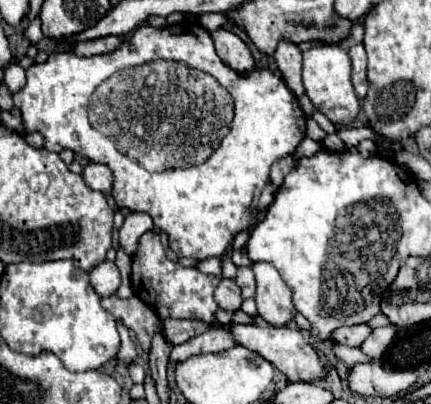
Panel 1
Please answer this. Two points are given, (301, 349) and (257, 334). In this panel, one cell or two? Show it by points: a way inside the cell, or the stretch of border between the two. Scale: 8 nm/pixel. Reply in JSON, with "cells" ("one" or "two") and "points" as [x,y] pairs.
{"cells":"one","points":[[279,343]]}

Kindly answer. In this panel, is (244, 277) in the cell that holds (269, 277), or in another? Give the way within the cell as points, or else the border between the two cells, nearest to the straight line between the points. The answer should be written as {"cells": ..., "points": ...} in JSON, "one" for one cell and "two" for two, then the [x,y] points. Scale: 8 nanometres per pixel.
{"cells":"two","points":[[251,267],[252,271],[254,272],[256,280],[256,292],[254,298]]}

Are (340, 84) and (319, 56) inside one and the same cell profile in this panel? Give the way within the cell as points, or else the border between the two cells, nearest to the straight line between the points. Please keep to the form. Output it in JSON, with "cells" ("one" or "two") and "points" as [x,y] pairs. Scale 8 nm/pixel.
{"cells":"one","points":[[335,89]]}

